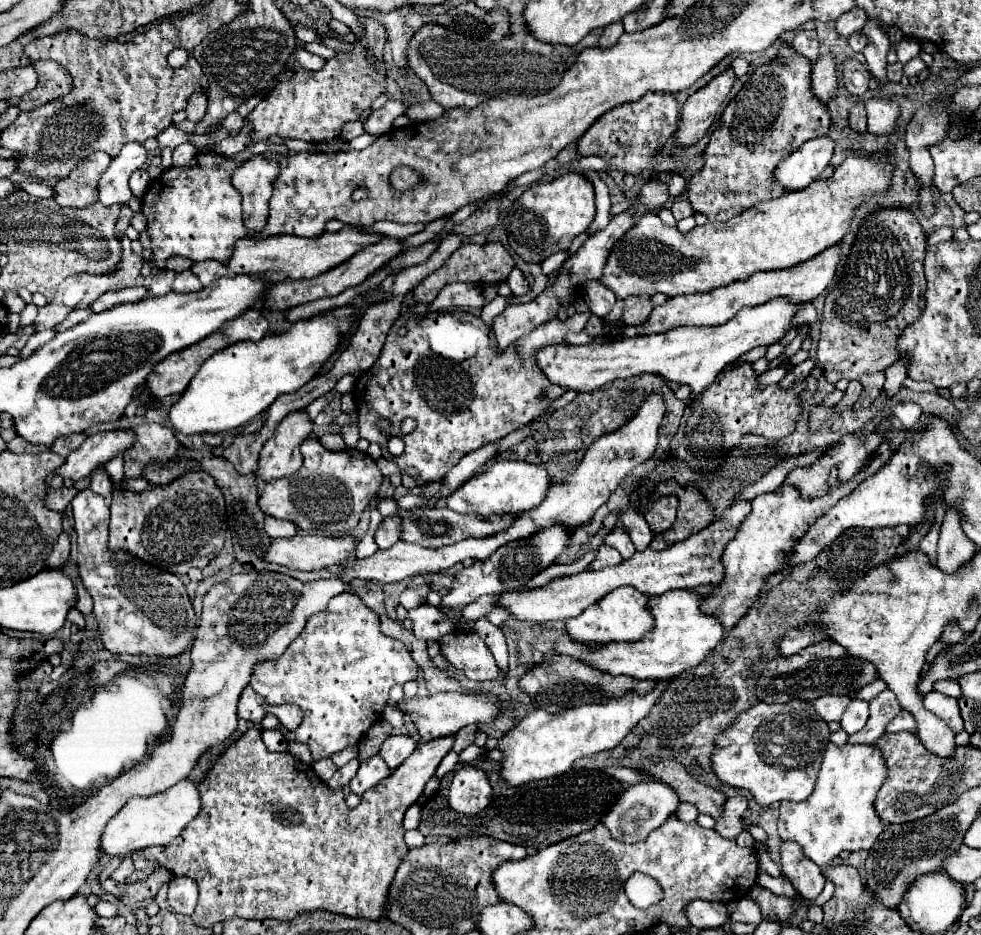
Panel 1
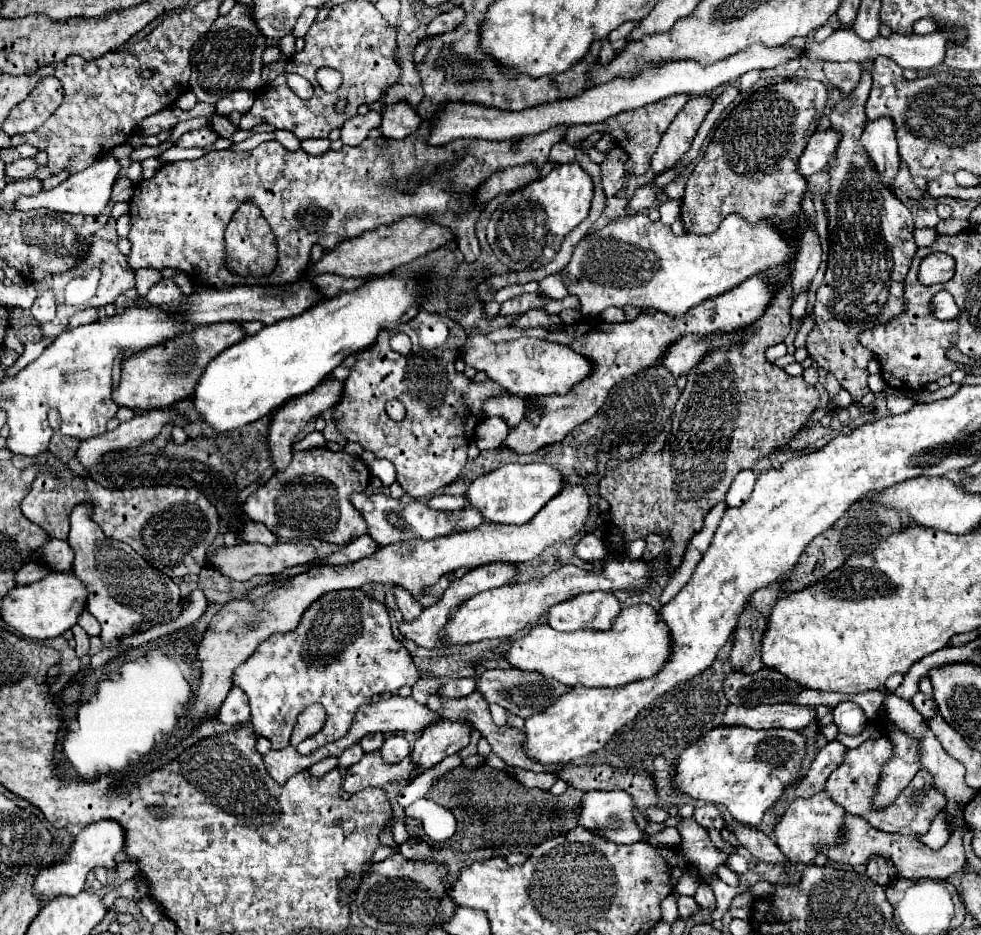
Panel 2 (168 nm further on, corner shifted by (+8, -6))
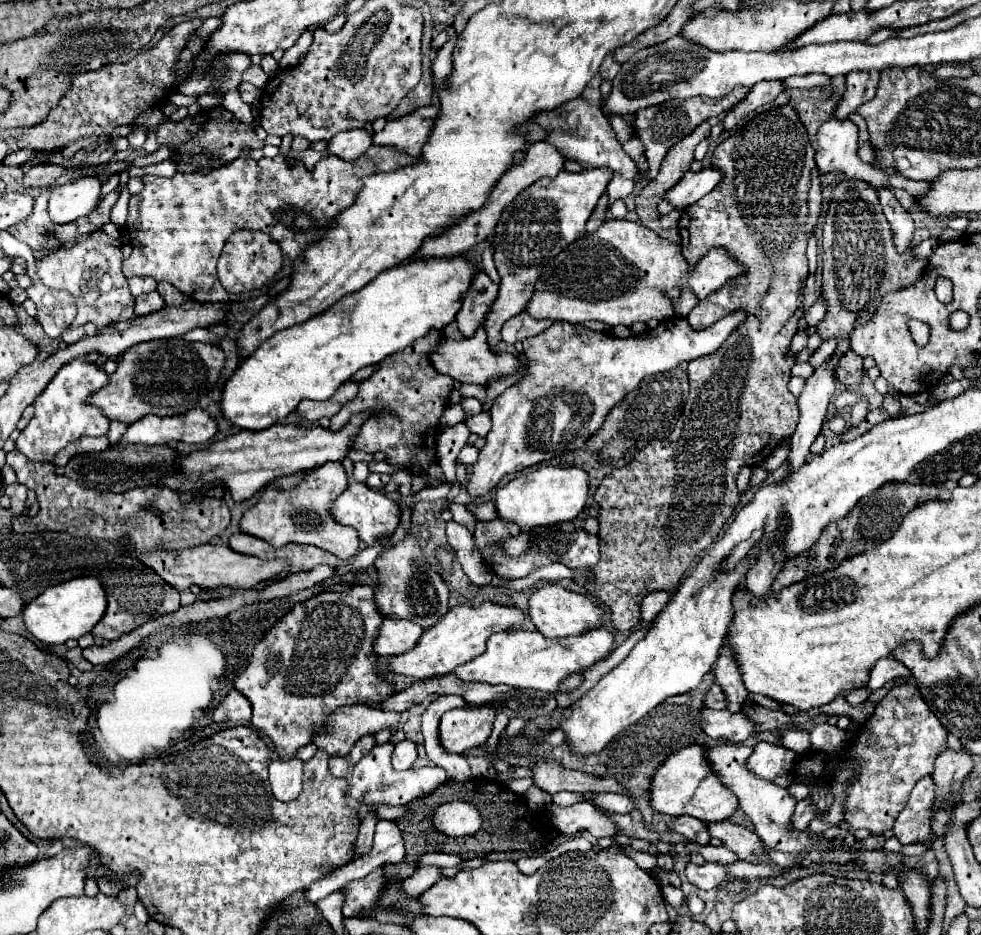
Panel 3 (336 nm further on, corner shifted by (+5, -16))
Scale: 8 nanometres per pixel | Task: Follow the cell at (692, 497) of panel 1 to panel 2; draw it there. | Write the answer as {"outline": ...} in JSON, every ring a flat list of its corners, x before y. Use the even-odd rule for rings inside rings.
{"outline":[[646,536,646,550,642,554,642,558,646,560,654,560,664,552,664,538,662,536]]}

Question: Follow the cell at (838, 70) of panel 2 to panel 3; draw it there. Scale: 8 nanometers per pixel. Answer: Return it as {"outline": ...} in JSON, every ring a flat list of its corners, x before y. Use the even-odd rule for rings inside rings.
{"outline":[[809,74,809,76,797,76,797,78,789,78,789,80,783,80,783,88,789,90,789,88,813,88,813,86,829,86,829,76,823,76,823,74]]}

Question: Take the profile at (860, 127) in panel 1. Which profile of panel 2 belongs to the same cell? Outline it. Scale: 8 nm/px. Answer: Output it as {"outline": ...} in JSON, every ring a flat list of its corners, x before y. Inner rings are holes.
{"outline":[[862,74,860,84,856,90,842,102,834,106,830,112,830,122,832,128,842,134,836,160,830,166,830,194,826,198,826,208,828,208,828,232,830,232,830,258,828,258,828,270,822,286,816,292,816,304,814,304,814,330,808,336,806,350,810,358,824,368,826,372,832,372,836,380,846,388,852,396,852,400,858,404,862,396,870,392,868,388,868,362,874,358,874,354,864,348,858,342,858,334,862,330,880,326,884,322,890,322,890,318,896,318,902,314,902,306,906,306,904,298,904,286,906,286,906,274,912,262,914,252,918,250,914,244,914,222,910,210,892,194,892,188,882,184,880,174,868,158,866,148,860,144,860,134,866,124,866,112,864,104,870,94,872,78,870,74]]}

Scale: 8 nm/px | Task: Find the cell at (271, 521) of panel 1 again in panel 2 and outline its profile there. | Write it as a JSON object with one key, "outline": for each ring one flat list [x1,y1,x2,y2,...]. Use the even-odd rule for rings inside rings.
{"outline":[[246,522,246,526,244,526,244,530,242,530,242,540,244,542,258,542,258,544,268,544,268,546,272,546,272,544,276,544,278,542,278,538,266,528,266,526,262,526,260,522]]}

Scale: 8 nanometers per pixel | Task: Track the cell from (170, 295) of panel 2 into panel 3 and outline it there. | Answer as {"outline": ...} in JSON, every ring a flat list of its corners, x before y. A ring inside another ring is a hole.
{"outline":[[149,292,145,296,139,296,135,300,135,314,151,314,151,312,157,312,165,306,163,298,159,296,159,292]]}

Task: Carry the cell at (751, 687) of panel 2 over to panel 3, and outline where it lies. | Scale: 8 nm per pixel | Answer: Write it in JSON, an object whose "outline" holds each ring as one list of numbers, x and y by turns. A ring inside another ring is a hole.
{"outline":[[717,684,709,686,709,690,707,690,707,694,705,694,705,706,707,706,707,708,715,708,715,710,727,708,725,694,723,694,723,690,721,690]]}

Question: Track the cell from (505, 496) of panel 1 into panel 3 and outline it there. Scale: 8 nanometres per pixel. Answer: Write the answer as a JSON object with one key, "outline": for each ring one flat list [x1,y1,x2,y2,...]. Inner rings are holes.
{"outline":[[541,466,525,476,517,476,507,486,495,490,495,506,499,518,519,524,523,530,537,526,553,526,575,520,585,508,589,492,589,474,583,468,551,468]]}

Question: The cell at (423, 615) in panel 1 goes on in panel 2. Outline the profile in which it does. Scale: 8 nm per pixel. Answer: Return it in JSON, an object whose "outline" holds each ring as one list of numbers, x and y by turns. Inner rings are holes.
{"outline":[[396,588,396,590,394,590,394,598,396,598,396,604,398,604,404,620,414,620,414,618,418,618,418,614,422,614,422,610,424,610,424,608,418,604,416,596,412,596,412,594,410,594,408,590,404,590,404,588]]}

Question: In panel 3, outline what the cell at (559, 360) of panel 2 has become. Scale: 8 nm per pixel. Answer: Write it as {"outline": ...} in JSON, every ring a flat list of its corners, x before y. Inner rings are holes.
{"outline":[[483,326,477,330,477,334,473,338,467,338,467,340,445,338,445,340,441,340,441,344,437,344,437,348,433,348,433,354,429,354,429,362,433,364,433,368,437,368,437,372,447,374,457,382,469,382,469,384,487,384,489,380,505,378,519,368,519,360,515,356,495,354,487,346]]}

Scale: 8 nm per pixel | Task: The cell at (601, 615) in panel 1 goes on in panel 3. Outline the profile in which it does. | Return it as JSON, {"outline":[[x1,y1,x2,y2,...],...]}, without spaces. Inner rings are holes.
{"outline":[[547,582,545,586,537,588,529,596,529,616,535,628,547,636,547,638,565,638,565,636,579,636,587,630,593,630,601,626,605,612,595,606,587,596,581,596,577,592,569,592,559,584]]}

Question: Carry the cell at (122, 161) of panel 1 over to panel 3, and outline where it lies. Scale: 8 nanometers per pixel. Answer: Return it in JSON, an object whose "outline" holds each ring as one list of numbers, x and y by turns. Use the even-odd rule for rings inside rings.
{"outline":[[95,176,69,180,55,186,49,196,49,216,55,224,69,224,97,208,101,182]]}

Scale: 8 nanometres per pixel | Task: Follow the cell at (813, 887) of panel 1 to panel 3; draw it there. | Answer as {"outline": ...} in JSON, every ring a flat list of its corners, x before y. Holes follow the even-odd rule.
{"outline":[[721,820,721,822,707,822,707,830,713,838,719,838,729,850,733,850,741,860,751,860,751,862,761,862,769,864,769,856,763,852,763,842,759,836,745,826,739,826,731,820],[753,852,759,852,763,858,753,856]]}

